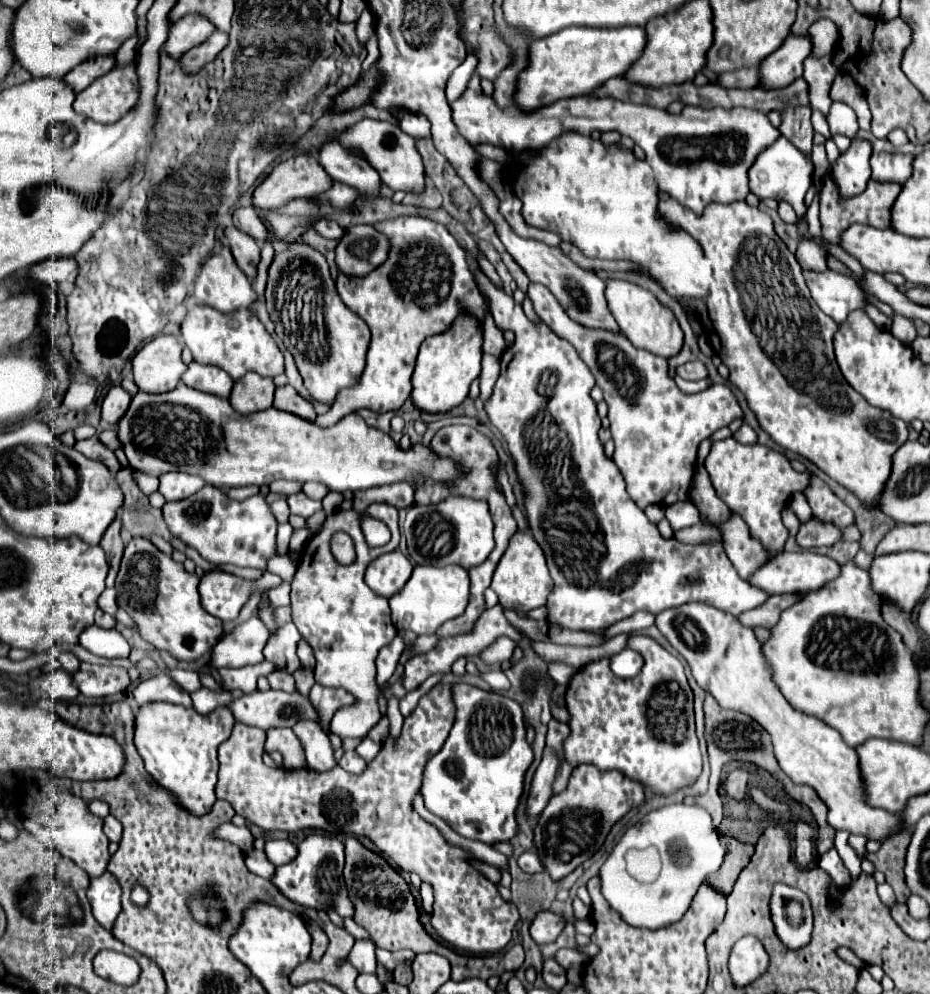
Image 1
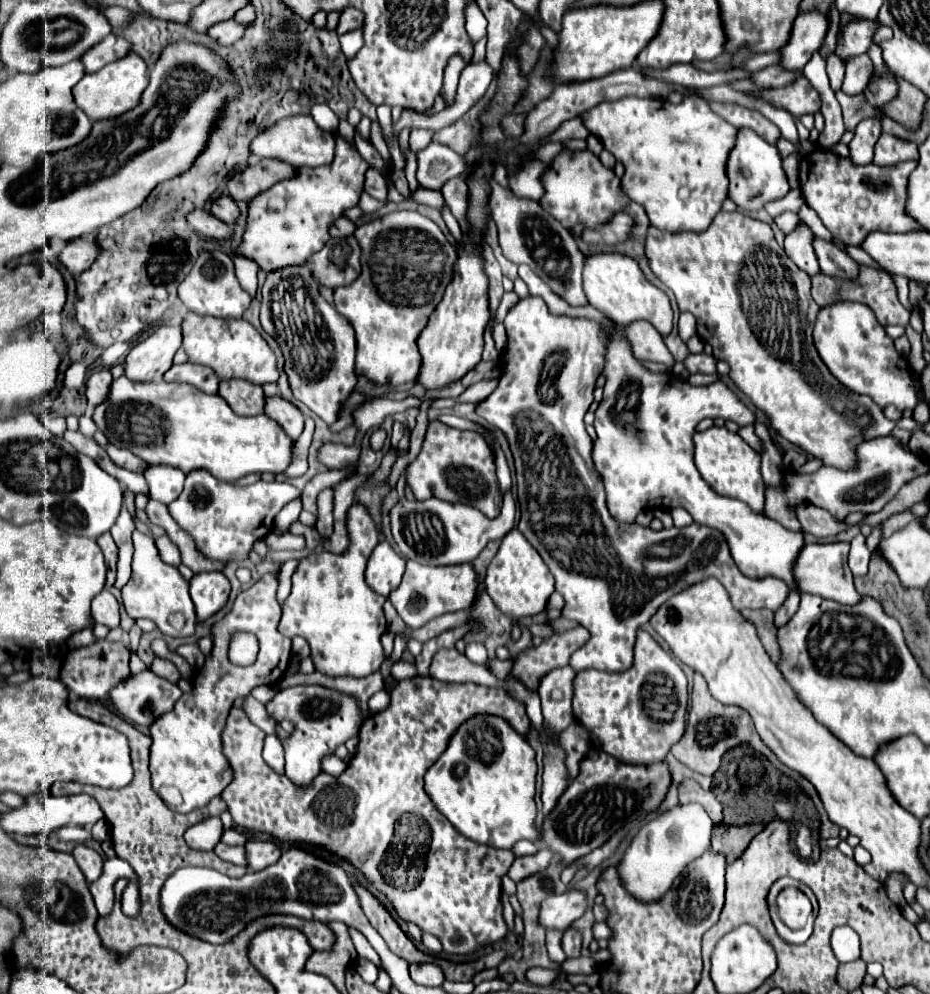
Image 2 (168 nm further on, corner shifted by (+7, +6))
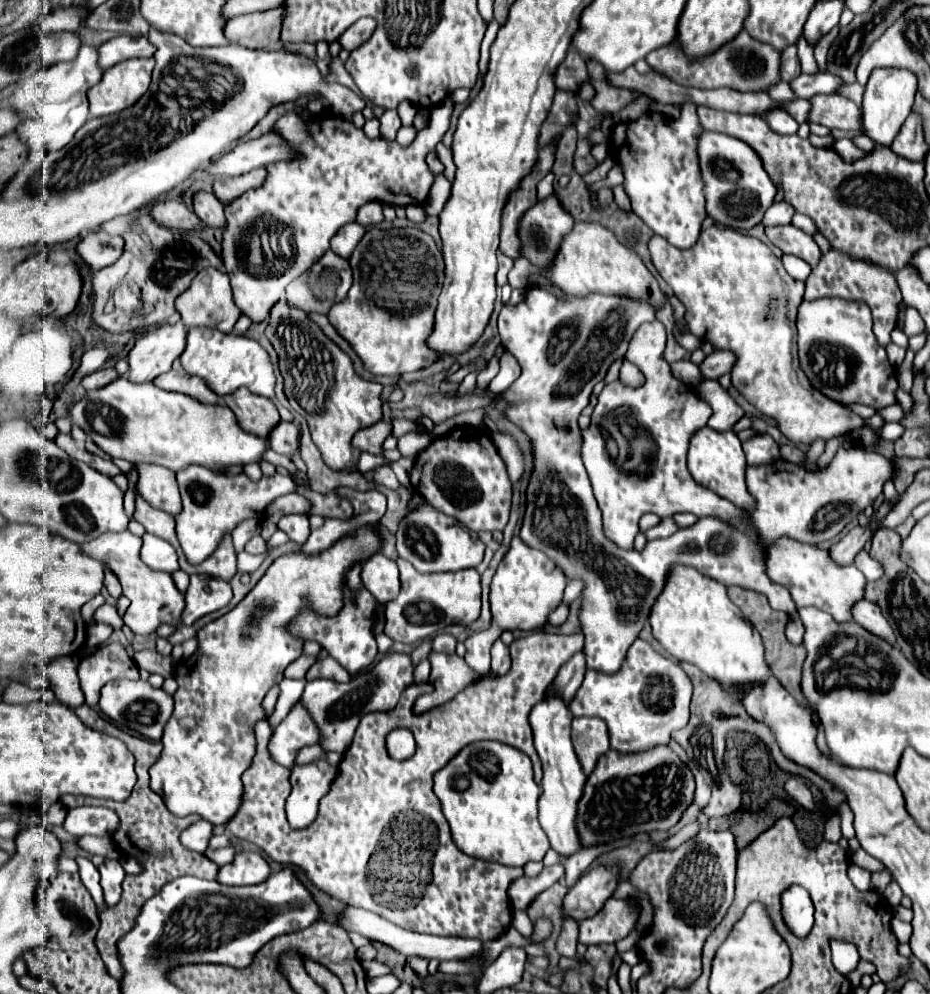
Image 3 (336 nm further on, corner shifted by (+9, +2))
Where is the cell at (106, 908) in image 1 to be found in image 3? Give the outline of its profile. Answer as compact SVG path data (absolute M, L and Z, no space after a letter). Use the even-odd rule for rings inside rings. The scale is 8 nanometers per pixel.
M105 859L99 867L97 867L99 875L101 875L101 887L103 887L103 893L105 893L105 901L109 907L117 905L119 903L119 897L121 897L121 883L123 883L123 877L125 877L125 871L121 867L119 861L111 861L111 859Z

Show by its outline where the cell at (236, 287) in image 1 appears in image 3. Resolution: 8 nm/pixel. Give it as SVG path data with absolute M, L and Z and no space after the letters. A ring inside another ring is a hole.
M213 267L203 269L193 279L191 287L177 297L175 305L177 305L177 311L181 313L181 319L187 327L211 327L211 329L219 329L223 333L231 333L235 321L241 315L241 311L233 303L233 291L229 285L229 277Z

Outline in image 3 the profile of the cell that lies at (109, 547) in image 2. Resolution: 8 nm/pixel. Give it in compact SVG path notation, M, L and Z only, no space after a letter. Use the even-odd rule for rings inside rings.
M105 569L105 581L103 583L105 583L105 587L107 587L107 591L109 591L109 595L113 599L119 599L121 597L121 585L119 585L117 577L113 573L109 573L109 569Z

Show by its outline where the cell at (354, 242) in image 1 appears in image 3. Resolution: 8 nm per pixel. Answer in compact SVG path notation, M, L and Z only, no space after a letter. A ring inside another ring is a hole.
M327 251L309 271L305 271L297 281L293 281L287 287L285 301L289 301L289 305L297 305L297 309L305 309L309 315L313 315L313 313L327 315L335 303L339 303L347 297L351 281L353 281L353 277L351 277L349 261L337 257L333 251Z

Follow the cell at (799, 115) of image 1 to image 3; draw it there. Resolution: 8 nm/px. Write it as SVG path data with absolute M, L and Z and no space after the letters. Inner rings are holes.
M779 201L779 203L772 204L771 207L765 212L763 225L769 227L769 225L783 225L783 223L791 223L791 215L793 215L793 207L787 205L785 201Z

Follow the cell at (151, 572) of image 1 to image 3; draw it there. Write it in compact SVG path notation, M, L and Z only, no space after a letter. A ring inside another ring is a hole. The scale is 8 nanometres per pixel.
M123 531L123 533L103 533L101 537L97 537L97 541L87 541L85 545L79 545L79 547L89 557L91 557L91 549L99 549L101 563L105 563L115 573L115 577L119 579L119 583L123 587L123 595L127 599L131 599L131 605L123 617L125 625L137 635L149 635L149 633L155 633L155 629L161 623L177 625L181 621L185 597L175 587L169 573L153 571L141 561L141 557L139 557L141 543L143 543L141 537L135 537L129 531Z

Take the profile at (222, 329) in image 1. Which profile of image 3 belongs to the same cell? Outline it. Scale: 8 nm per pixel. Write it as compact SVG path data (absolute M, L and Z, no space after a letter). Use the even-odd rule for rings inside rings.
M193 327L187 335L187 349L181 355L181 365L189 375L201 377L219 397L231 395L233 391L237 391L237 387L247 387L251 389L251 393L269 399L273 399L275 395L275 375L267 351L257 341L243 335L221 333L207 327Z

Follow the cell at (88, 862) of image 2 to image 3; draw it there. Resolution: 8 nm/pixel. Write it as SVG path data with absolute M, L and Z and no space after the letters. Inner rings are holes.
M79 857L77 863L79 863L81 881L83 881L83 885L89 889L93 901L97 903L97 909L99 909L99 911L105 911L107 905L105 905L105 901L103 901L103 891L101 891L101 885L99 885L99 871L97 871L97 867L95 867L89 859L83 859L83 857Z

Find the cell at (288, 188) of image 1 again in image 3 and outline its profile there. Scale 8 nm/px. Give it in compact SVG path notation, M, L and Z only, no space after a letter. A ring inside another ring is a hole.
M253 169L251 173L239 175L239 177L225 177L225 179L215 179L213 183L213 193L221 203L229 203L235 197L243 195L249 189L257 189L259 185L265 183L267 171L265 169Z

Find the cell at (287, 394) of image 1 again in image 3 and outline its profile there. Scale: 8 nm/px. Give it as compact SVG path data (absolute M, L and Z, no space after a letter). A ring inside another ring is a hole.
M281 421L269 435L269 447L281 455L291 457L299 447L299 429L295 423Z

